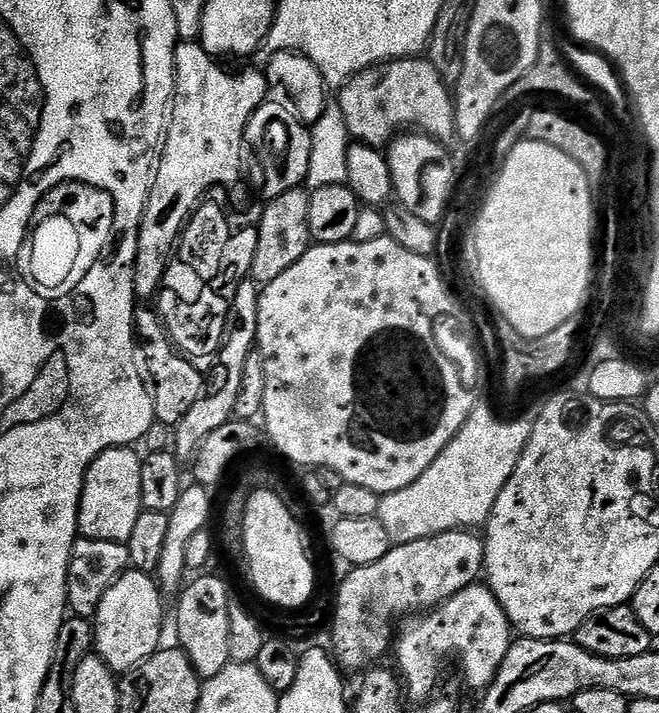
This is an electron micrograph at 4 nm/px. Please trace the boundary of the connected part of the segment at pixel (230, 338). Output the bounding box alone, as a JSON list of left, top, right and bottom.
[174,278,260,457]

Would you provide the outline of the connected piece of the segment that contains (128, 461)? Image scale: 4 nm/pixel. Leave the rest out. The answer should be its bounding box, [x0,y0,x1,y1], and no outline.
[76,446,144,544]

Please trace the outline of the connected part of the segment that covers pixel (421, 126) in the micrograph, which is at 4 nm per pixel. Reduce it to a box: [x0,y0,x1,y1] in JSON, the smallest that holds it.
[339,58,456,146]

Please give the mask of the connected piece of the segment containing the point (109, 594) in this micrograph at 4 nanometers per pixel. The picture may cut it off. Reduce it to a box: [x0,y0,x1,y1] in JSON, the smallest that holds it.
[94,570,165,673]

